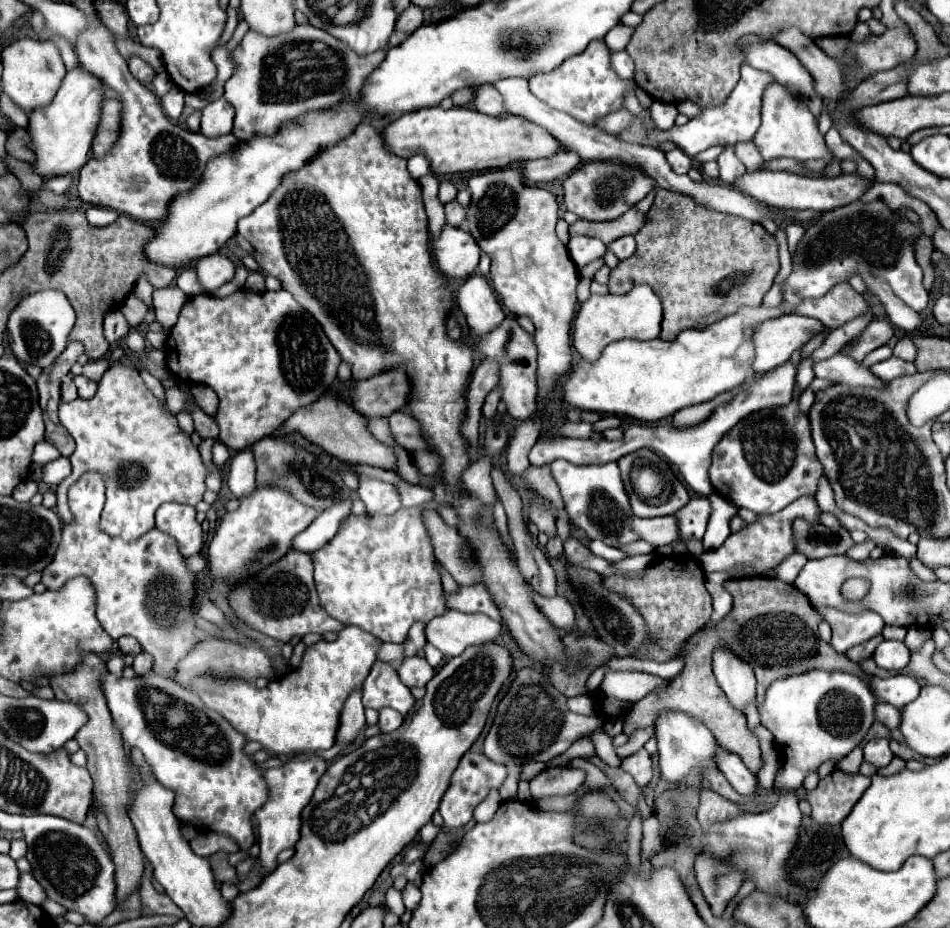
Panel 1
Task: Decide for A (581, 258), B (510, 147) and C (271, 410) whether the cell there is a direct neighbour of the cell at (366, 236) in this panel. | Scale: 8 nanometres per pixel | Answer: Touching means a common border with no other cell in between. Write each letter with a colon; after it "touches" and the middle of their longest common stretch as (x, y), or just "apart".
A: apart
B: touches (391, 150)
C: touches (316, 320)

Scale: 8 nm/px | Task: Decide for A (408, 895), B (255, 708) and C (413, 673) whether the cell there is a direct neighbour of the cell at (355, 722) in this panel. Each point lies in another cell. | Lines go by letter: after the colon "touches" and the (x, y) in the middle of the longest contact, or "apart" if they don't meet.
A: apart
B: touches (341, 710)
C: apart

